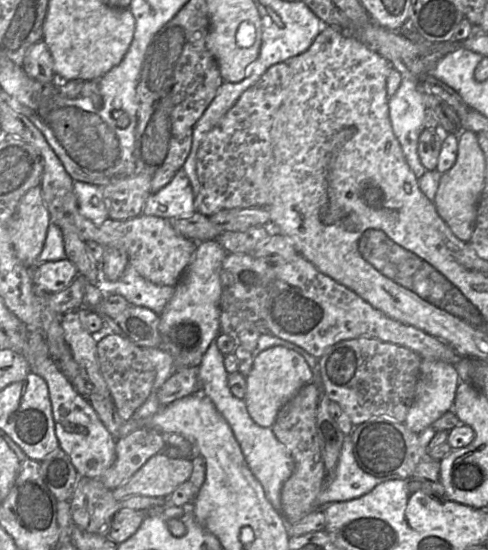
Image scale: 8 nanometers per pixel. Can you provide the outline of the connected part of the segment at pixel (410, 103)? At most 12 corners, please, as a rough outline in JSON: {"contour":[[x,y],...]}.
{"contour":[[402,78],[389,99],[389,118],[417,179],[425,104],[417,81]]}

